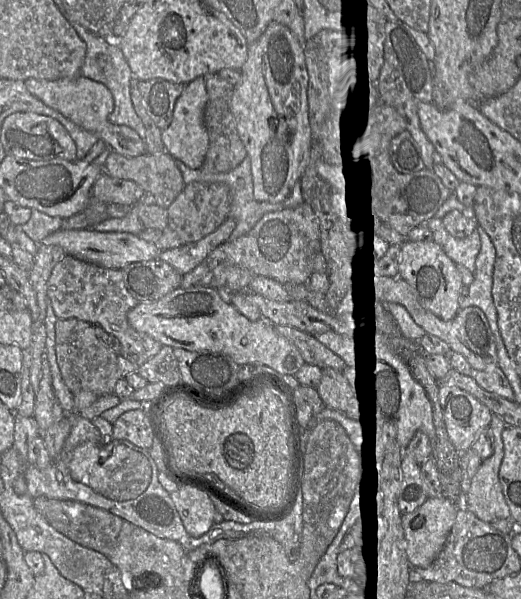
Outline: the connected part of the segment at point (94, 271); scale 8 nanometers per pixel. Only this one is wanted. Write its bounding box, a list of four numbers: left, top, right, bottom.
[47,255,162,366]

